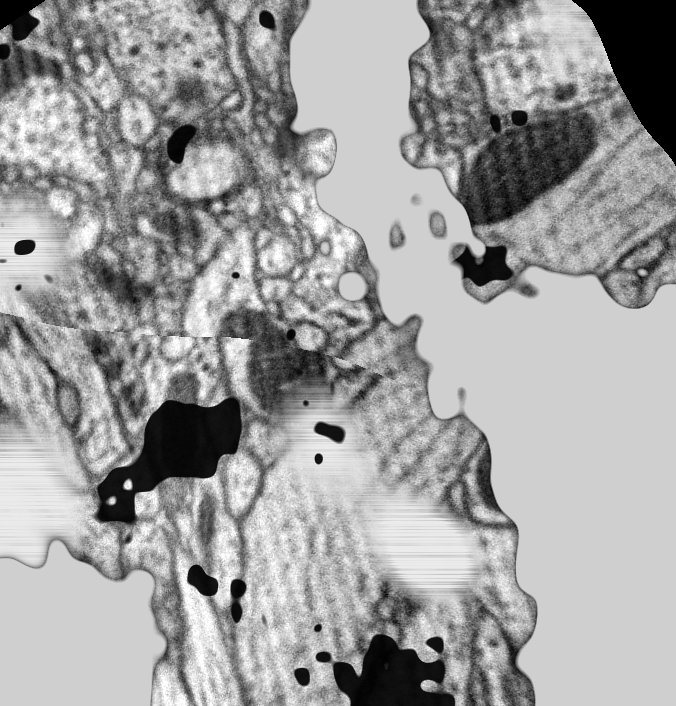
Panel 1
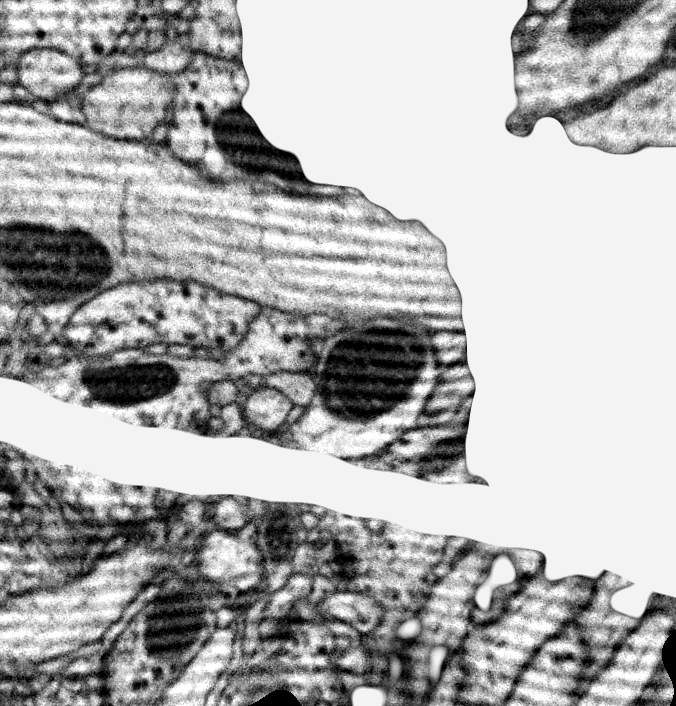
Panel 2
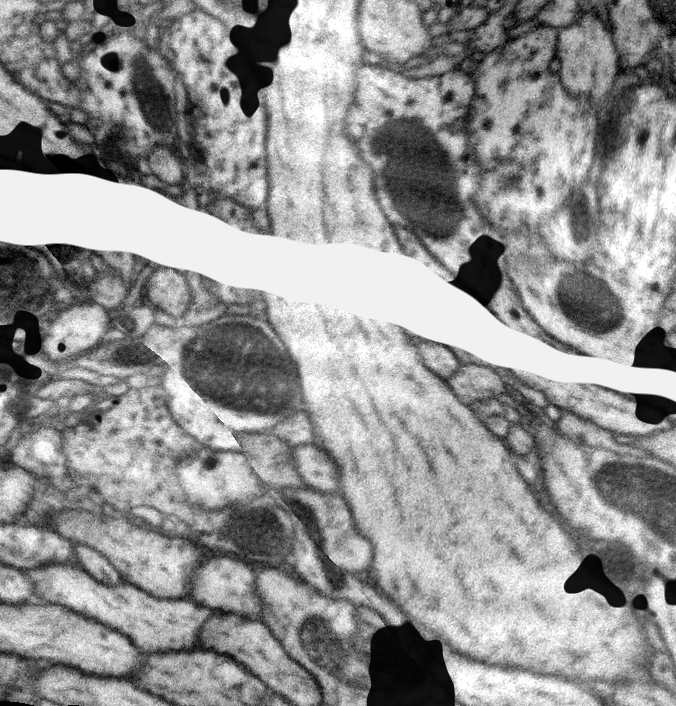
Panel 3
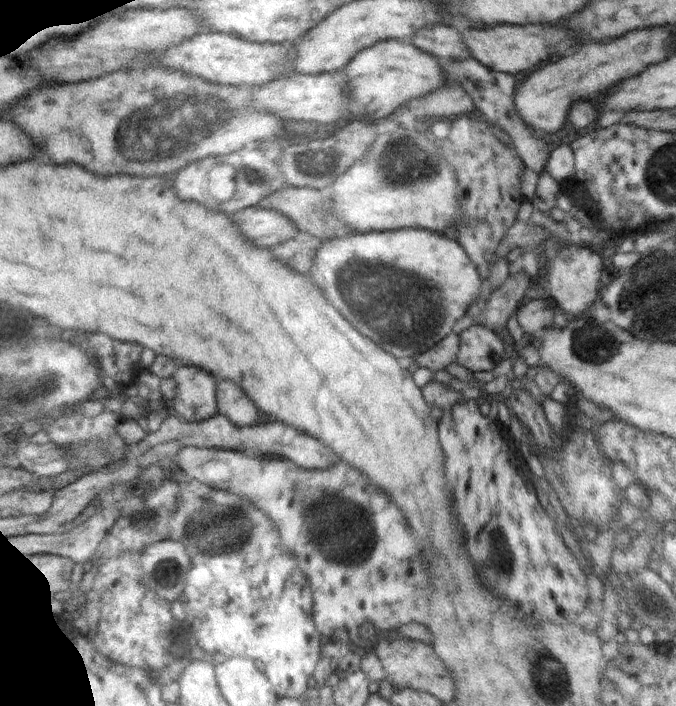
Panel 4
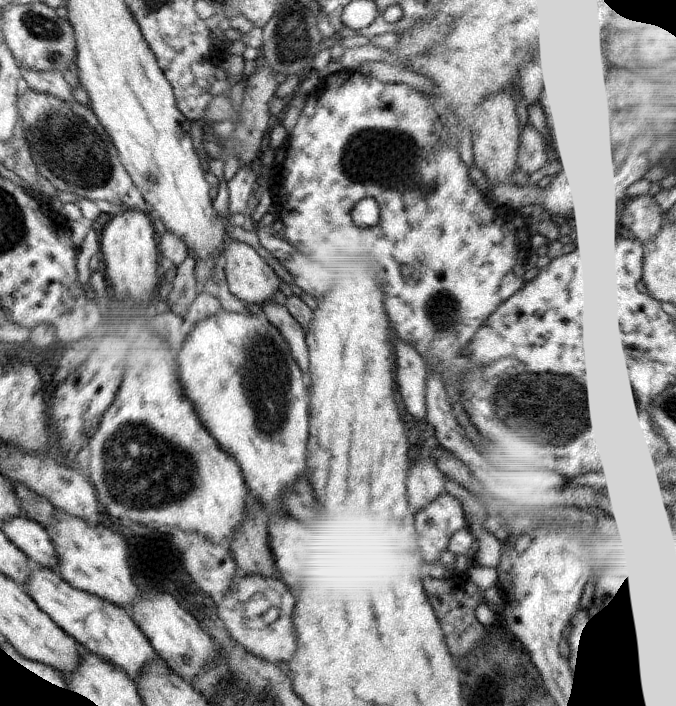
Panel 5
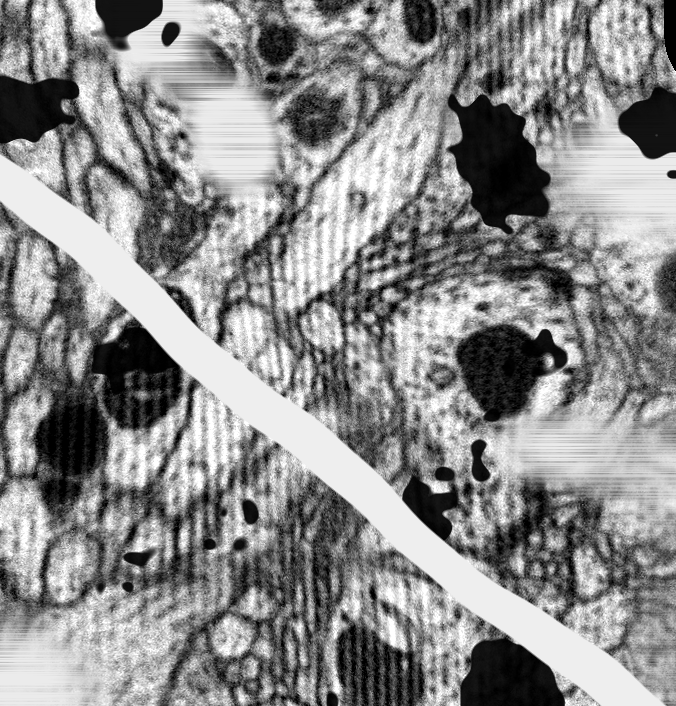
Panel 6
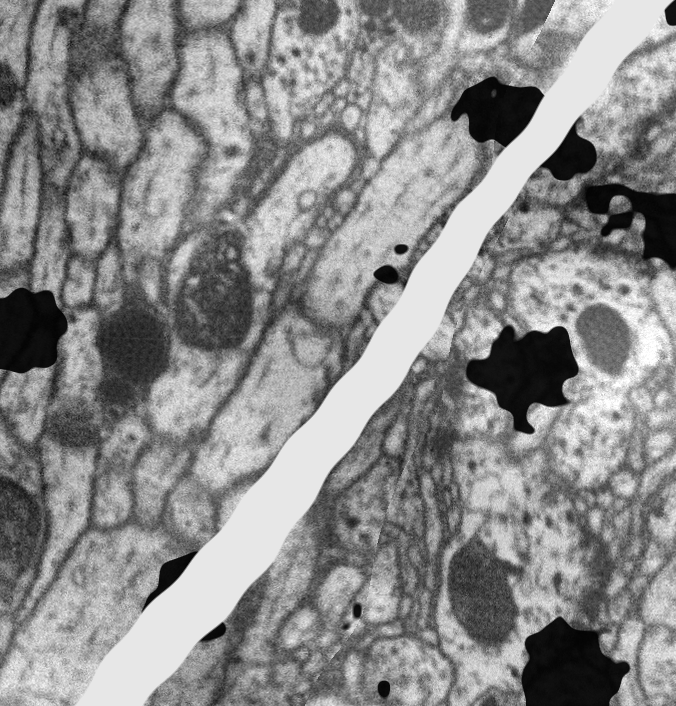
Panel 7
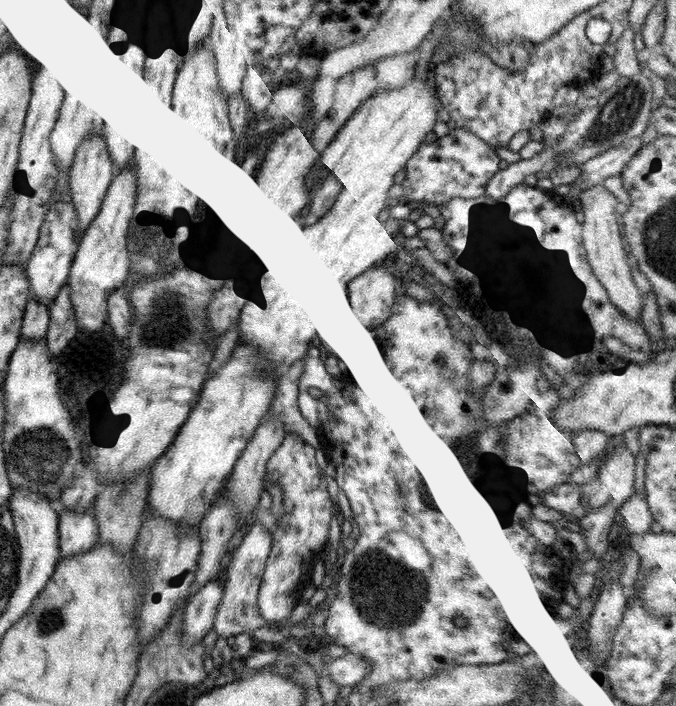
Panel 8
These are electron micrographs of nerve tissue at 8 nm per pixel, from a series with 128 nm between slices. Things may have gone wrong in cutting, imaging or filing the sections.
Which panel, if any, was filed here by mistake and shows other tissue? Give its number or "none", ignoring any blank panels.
none

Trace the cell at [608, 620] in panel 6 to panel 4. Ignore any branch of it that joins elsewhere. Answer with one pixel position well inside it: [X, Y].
[249, 692]

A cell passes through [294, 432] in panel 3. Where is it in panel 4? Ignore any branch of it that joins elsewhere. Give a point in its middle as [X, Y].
[296, 254]

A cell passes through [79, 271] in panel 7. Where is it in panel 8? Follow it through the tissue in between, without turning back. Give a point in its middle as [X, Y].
[35, 318]

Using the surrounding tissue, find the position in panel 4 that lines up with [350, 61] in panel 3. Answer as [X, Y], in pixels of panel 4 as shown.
[421, 616]

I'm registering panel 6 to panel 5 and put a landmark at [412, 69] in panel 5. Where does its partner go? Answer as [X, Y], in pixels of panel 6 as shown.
[592, 324]

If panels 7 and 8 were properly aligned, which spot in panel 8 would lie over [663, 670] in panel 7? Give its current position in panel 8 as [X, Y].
[637, 664]

